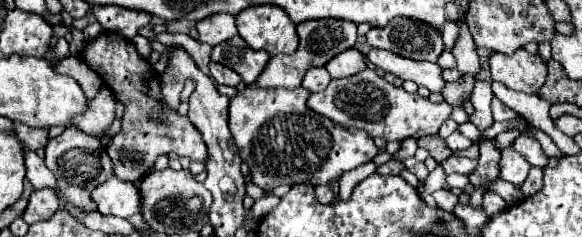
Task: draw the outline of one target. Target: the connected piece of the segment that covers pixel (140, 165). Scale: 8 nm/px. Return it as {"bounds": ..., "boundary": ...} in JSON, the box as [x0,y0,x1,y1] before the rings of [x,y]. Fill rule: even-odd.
{"bounds":[82,32,208,182],"boundary":[[[102,32],[96,40],[86,44],[82,58],[94,72],[100,74],[104,84],[114,92],[116,100],[126,104],[126,112],[122,116],[122,132],[118,136],[112,136],[110,144],[106,146],[106,152],[114,162],[116,178],[136,182],[142,174],[146,174],[152,168],[158,156],[170,152],[176,156],[186,156],[192,162],[208,162],[208,150],[202,142],[202,136],[188,118],[178,116],[176,110],[170,110],[160,102],[160,76],[150,66],[150,62],[146,62],[136,52],[130,40],[118,38],[118,34]],[[156,116],[162,116],[164,122],[158,124]]]}

